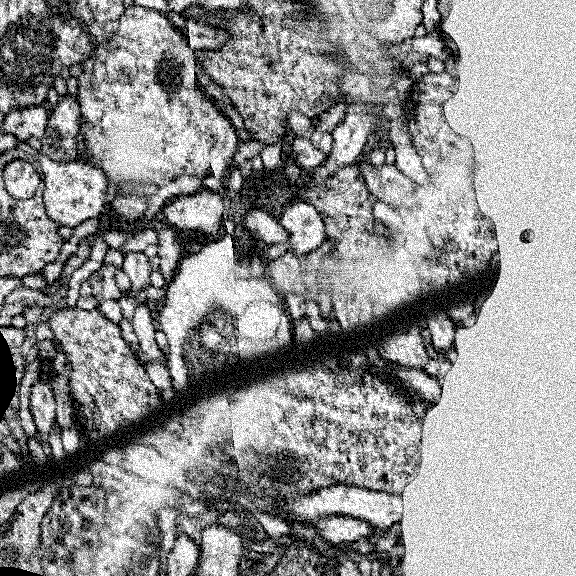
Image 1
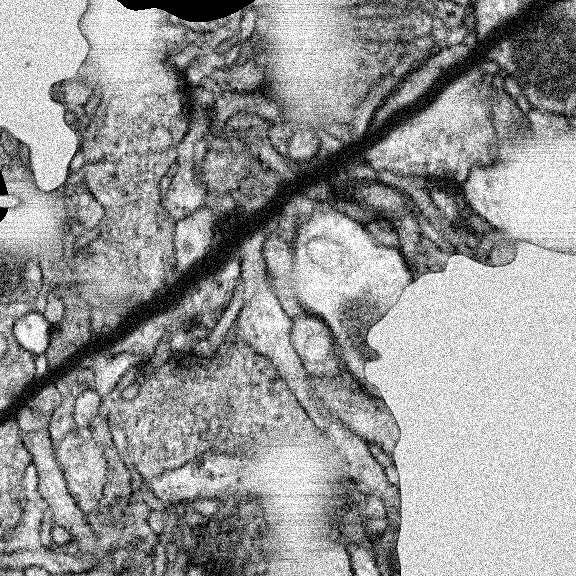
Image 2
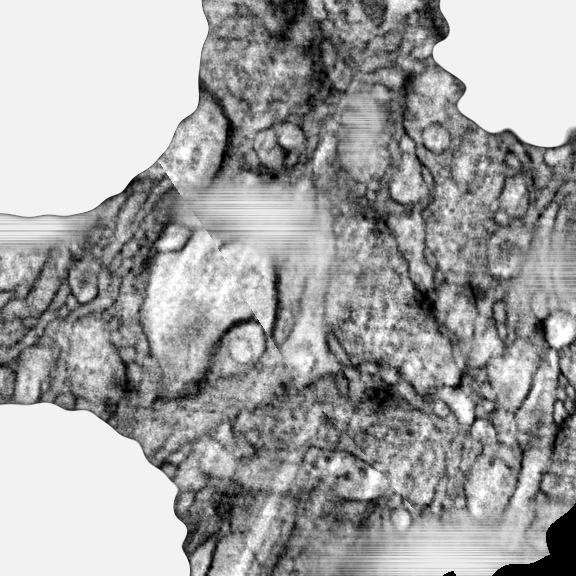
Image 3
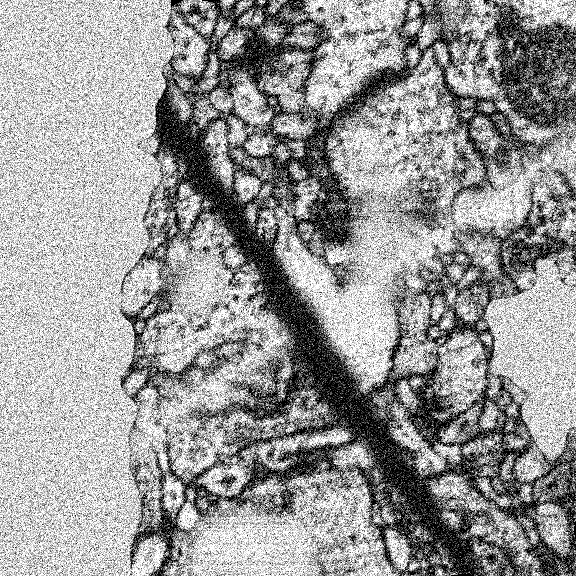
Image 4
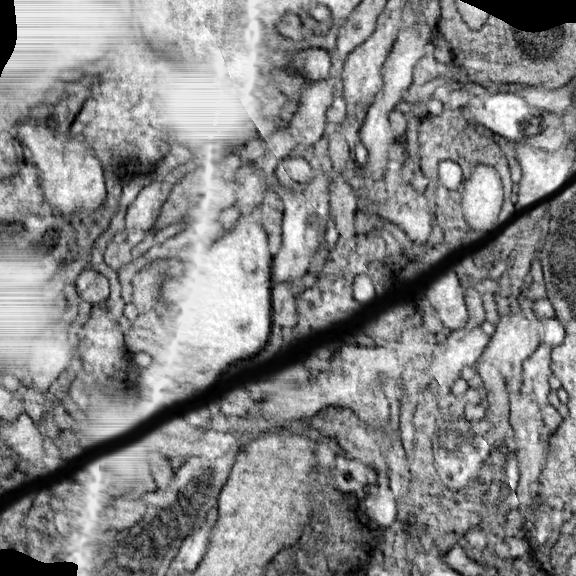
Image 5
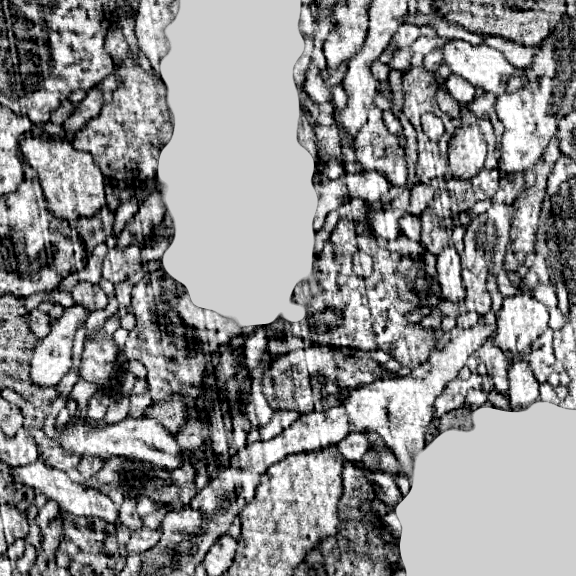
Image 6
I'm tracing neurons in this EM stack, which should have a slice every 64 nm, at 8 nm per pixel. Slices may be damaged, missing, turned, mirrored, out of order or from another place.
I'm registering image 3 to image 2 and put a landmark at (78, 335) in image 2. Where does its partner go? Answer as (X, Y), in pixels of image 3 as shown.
(517, 329)

